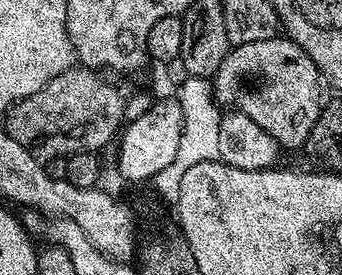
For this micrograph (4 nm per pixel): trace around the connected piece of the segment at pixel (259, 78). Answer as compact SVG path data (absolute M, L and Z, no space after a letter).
M287 38L235 45L214 77L215 99L224 106L238 105L239 111L258 122L284 150L309 143L322 107L320 84L322 88L322 77L314 62Z

